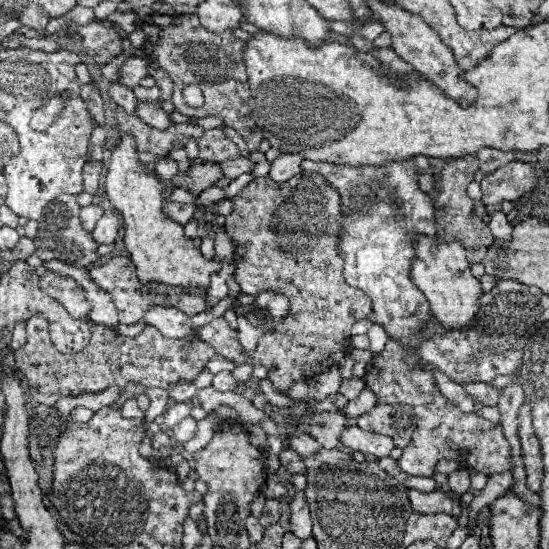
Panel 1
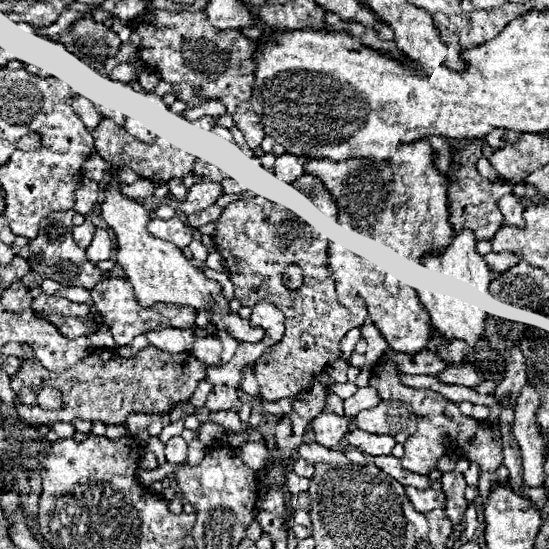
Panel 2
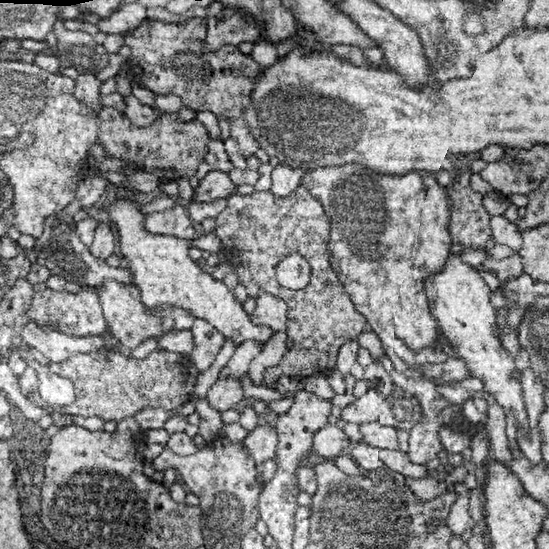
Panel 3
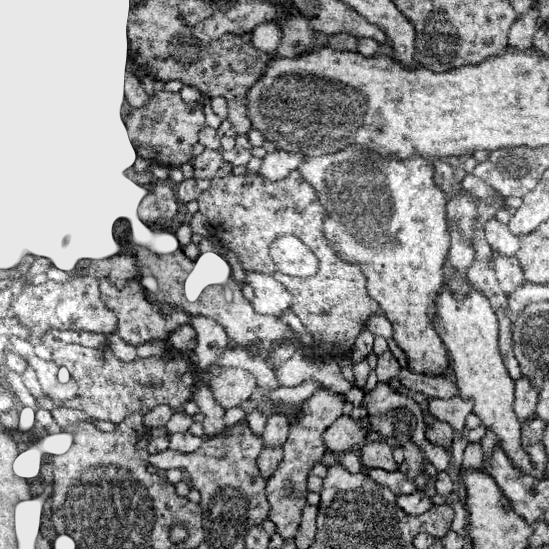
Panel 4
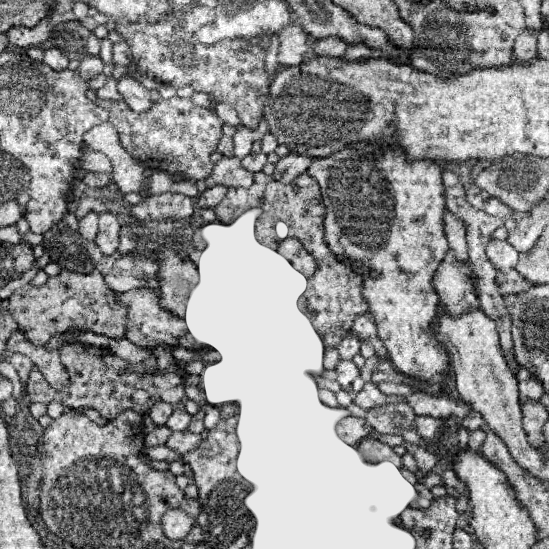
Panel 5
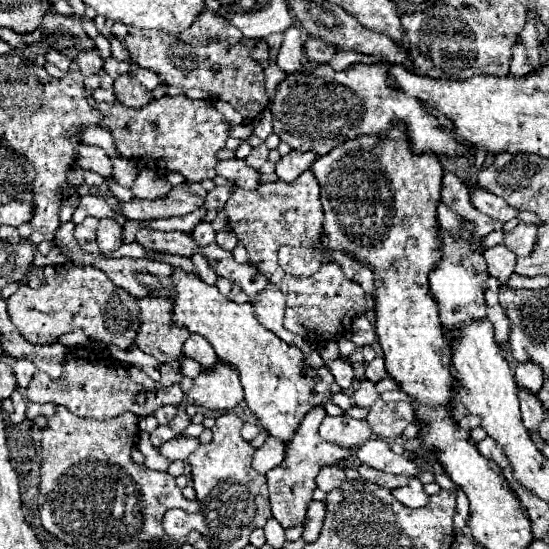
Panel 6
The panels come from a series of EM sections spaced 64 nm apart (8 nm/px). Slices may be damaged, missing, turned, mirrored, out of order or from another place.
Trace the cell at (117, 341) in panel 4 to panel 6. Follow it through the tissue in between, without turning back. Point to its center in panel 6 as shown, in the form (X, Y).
(146, 363)

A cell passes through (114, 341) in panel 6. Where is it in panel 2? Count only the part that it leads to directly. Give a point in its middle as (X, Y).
(73, 320)

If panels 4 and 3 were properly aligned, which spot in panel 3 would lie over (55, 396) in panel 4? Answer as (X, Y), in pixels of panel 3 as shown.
(52, 401)

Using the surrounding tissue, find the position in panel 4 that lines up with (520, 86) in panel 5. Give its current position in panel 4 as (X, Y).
(511, 84)

